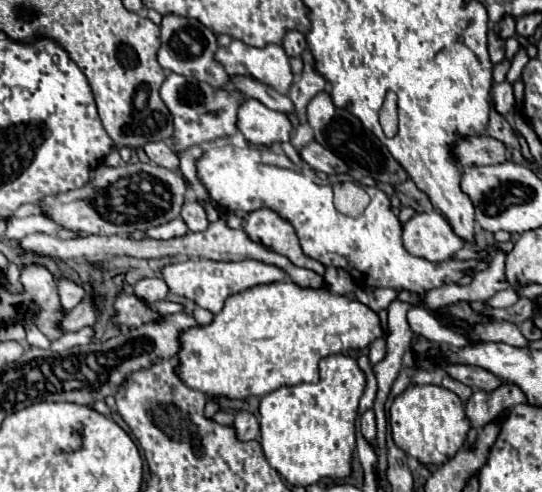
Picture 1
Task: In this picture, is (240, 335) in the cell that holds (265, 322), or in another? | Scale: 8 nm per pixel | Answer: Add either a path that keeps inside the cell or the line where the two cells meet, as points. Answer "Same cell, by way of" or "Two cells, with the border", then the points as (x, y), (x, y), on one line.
Same cell, by way of (252, 332)

